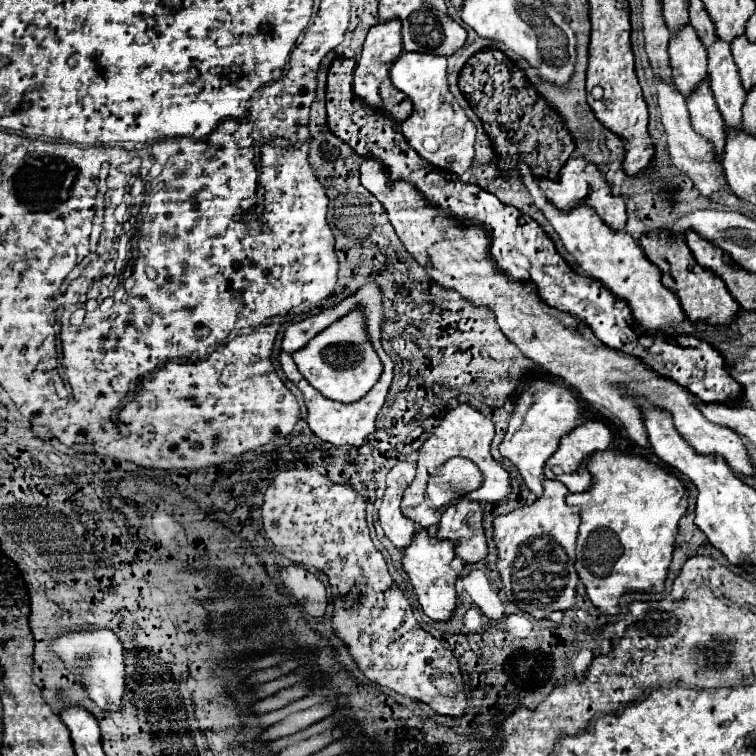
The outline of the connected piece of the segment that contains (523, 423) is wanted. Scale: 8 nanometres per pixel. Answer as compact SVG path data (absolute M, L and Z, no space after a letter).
M534 380L530 386L518 396L514 404L514 412L510 418L508 432L500 444L500 454L508 458L520 472L528 490L540 498L542 482L544 482L544 464L558 450L560 438L570 434L578 424L578 400L576 396L554 382Z

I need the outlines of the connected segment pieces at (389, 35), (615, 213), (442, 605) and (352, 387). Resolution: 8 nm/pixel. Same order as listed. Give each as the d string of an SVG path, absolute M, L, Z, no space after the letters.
M390 20L390 22L378 22L376 26L370 28L366 42L362 46L362 58L358 60L356 68L354 68L354 92L356 96L366 102L368 106L376 108L376 110L384 110L392 120L402 122L404 118L408 118L408 114L412 114L412 102L410 98L396 90L390 82L390 66L392 62L402 54L402 34L400 34L400 22L398 20Z
M570 158L564 168L560 170L558 180L548 180L548 178L540 178L540 188L546 192L548 200L554 202L554 206L562 208L562 210L570 210L578 204L588 204L592 206L598 216L614 230L624 228L628 216L626 216L626 204L620 196L614 196L610 190L610 184L606 182L604 174L600 170L596 170L594 162L588 162L584 158Z
M422 530L416 534L414 542L402 552L402 564L404 570L408 572L414 592L418 596L418 602L422 604L424 614L434 620L434 622L448 622L454 618L456 604L458 604L458 594L456 594L456 580L458 574L450 568L450 562L454 560L454 542L448 540L438 540L438 538L428 538L428 532Z
M360 310L334 322L324 334L318 334L308 342L308 346L292 354L300 374L328 400L336 402L356 402L368 394L368 390L380 378L380 358L372 350L372 344L364 336L364 316Z

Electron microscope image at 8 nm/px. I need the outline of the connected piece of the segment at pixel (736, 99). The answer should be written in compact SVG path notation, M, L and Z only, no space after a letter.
M718 40L708 48L708 76L724 122L738 128L742 124L742 102L746 98L746 90L740 84L728 42Z

